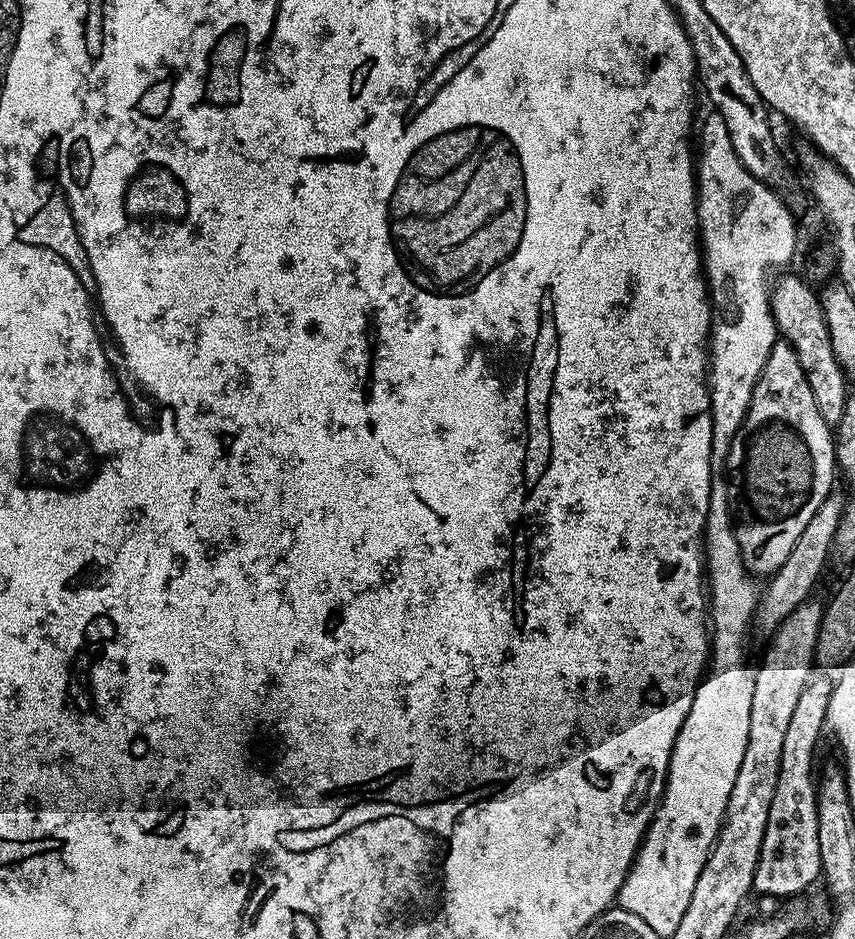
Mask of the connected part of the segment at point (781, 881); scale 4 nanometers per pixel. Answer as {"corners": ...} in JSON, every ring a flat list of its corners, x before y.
{"corners":[[813,666,806,686,802,686,802,695,798,698,798,707,790,718,790,727,786,730,786,739,782,745,782,766,778,770,778,782,774,790,774,802,770,802,770,818,766,834,762,838,762,850,758,854,758,866,754,870,752,892,761,892,764,896,796,898,821,879,820,855,818,854,818,768,816,772,816,747,820,744,820,732,825,731,824,719,830,706,830,694,836,685,837,673,828,666]]}

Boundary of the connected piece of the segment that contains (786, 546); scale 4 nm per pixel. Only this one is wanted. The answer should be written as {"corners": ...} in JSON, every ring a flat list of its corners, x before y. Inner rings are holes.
{"corners":[[777,342,766,358,766,366,762,366,762,374,756,380,748,413,738,434,732,437,726,461,728,510,732,514,732,529,736,531,742,562,753,577,771,577,773,572,780,569,782,562,790,558,794,542,798,542,802,530,806,530,810,518,814,518,814,513,818,511,818,506,822,506,822,502,833,495,832,483,836,476,838,469,833,429,826,418,818,414,810,382,806,382,806,374,802,374,798,354,794,354,790,345]]}

